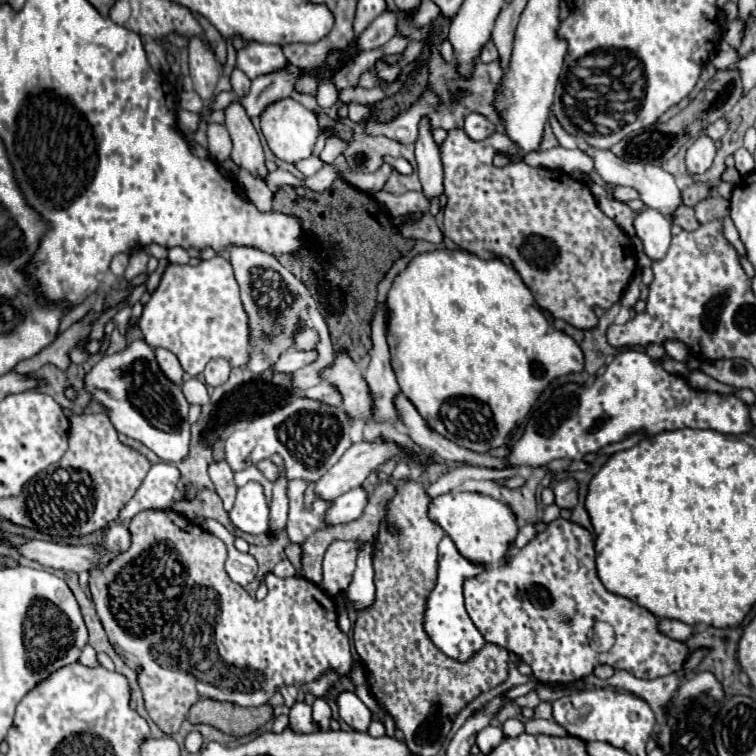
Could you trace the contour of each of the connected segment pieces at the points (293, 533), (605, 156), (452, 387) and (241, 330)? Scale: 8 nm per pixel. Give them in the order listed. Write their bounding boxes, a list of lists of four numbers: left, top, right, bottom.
[[286,480,330,542],[584,146,682,218],[386,248,584,452],[138,254,250,376]]

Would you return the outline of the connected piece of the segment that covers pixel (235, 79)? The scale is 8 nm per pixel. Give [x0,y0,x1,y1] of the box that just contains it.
[230,68,250,94]

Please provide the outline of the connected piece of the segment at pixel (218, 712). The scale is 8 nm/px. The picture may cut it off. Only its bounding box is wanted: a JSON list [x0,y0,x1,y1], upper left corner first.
[188,700,272,738]

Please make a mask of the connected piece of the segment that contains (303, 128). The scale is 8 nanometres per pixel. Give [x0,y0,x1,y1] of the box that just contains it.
[260,98,320,164]

